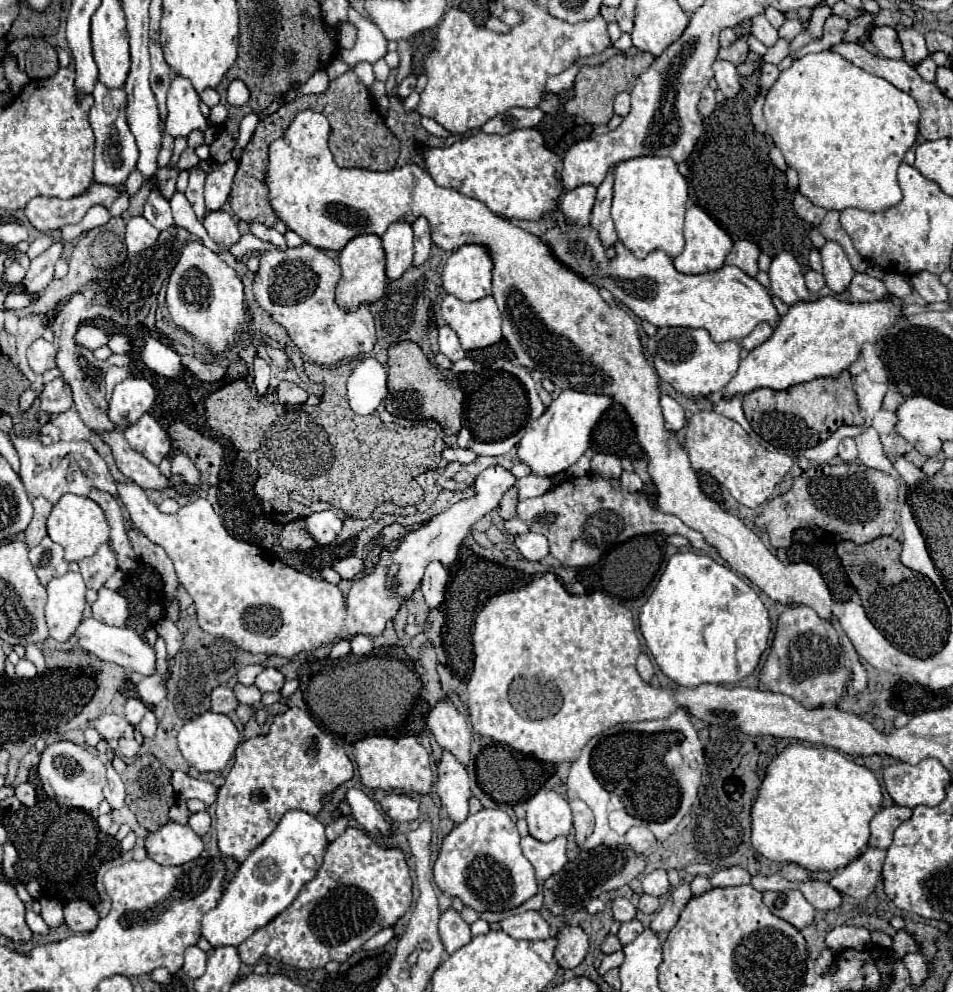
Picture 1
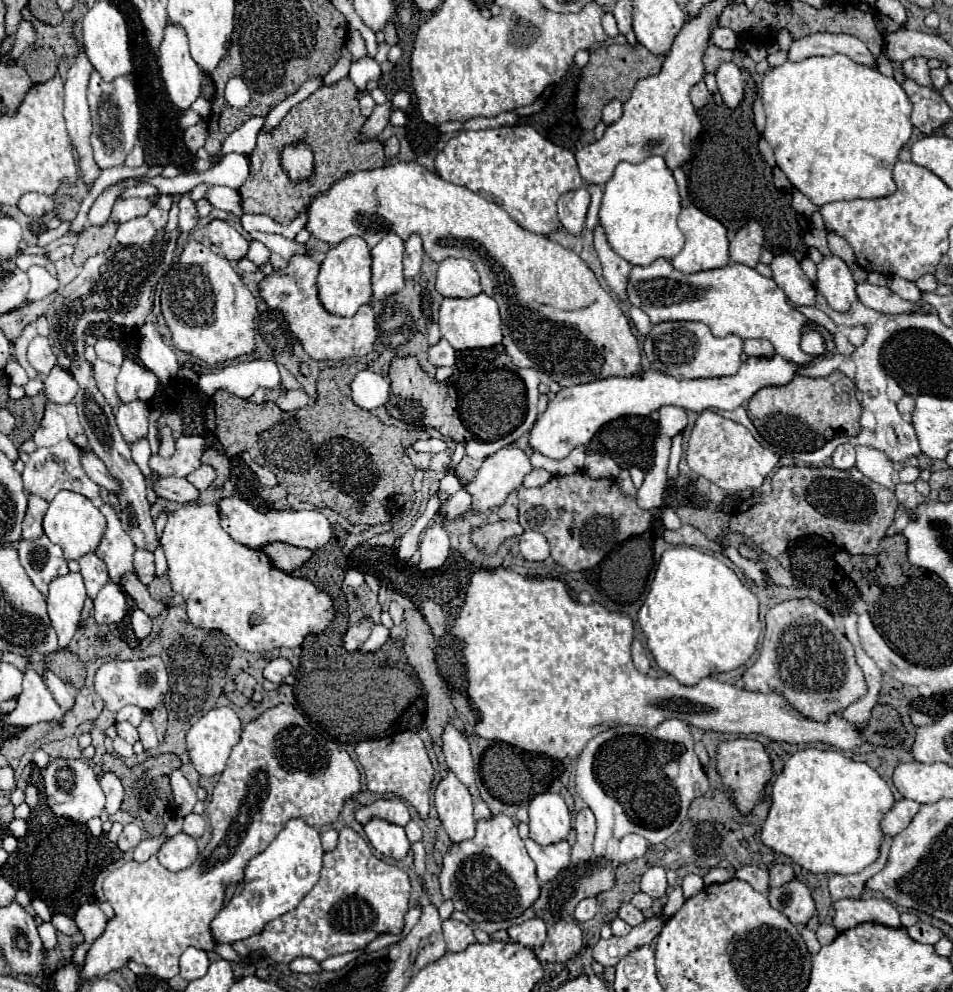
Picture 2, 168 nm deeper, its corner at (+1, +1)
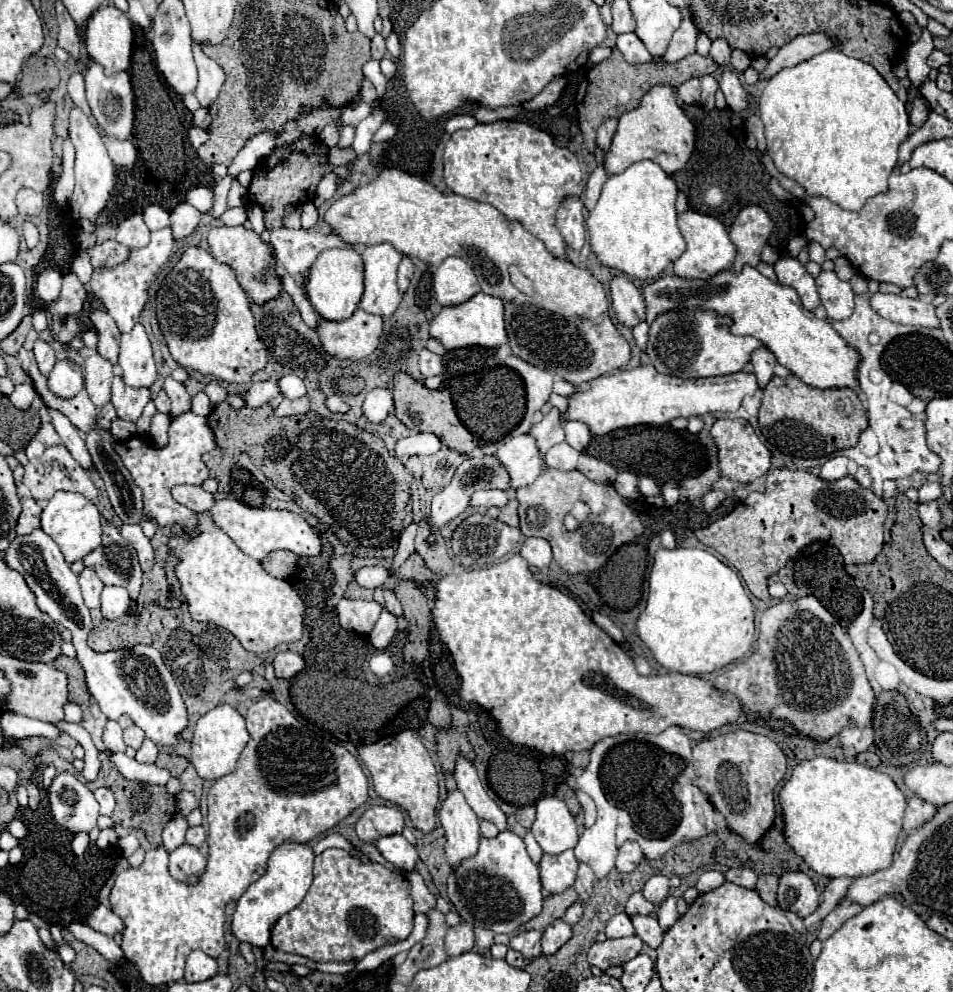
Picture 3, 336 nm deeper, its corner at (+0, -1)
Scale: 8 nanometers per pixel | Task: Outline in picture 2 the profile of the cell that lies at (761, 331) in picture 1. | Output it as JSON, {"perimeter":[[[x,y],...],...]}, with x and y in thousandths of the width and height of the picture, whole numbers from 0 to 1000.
{"perimeter":[[[783,342],[781,344],[781,356],[783,358],[793,358],[793,360],[795,358],[808,360],[808,358],[812,358],[812,350],[804,342]]]}

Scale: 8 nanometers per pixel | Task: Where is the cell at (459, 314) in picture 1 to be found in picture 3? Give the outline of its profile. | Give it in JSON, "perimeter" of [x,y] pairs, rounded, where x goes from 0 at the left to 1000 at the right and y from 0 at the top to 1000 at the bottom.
{"perimeter":[[[501,295],[490,305],[484,305],[480,309],[465,309],[459,320],[454,320],[450,330],[450,340],[463,344],[467,352],[482,352],[490,348],[503,348],[503,350],[526,350],[532,346],[532,334],[528,324],[528,303],[519,297]]]}

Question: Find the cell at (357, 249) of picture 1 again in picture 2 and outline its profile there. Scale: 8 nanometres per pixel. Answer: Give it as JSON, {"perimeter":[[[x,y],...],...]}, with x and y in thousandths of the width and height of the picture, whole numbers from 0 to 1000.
{"perimeter":[[[365,239],[359,245],[346,249],[342,255],[336,277],[334,277],[334,297],[342,314],[359,320],[369,320],[374,314],[388,305],[390,301],[390,257],[388,249],[380,239]]]}

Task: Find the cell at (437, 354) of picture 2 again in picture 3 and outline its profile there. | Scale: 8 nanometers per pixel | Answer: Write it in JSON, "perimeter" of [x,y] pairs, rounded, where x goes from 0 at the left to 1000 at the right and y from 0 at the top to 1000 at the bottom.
{"perimeter":[[[444,352],[440,356],[440,372],[444,380],[452,380],[452,378],[461,378],[465,374],[465,364],[461,358]]]}

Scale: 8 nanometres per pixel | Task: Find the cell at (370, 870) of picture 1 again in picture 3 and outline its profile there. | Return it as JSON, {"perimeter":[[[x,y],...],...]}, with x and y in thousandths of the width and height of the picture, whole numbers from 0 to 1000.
{"perimeter":[[[341,856],[331,864],[328,890],[318,908],[289,930],[284,936],[284,953],[299,961],[324,965],[328,969],[377,969],[385,961],[406,953],[423,949],[433,939],[433,906],[429,902],[429,890],[423,882],[396,872],[381,872],[360,856]]]}

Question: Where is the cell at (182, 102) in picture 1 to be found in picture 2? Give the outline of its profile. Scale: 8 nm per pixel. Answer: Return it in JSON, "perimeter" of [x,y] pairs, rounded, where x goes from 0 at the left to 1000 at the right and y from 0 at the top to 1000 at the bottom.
{"perimeter":[[[180,23],[174,25],[172,41],[166,53],[166,66],[178,104],[191,114],[197,112],[210,96],[210,82],[214,74],[199,57],[197,41],[191,33],[191,27]]]}

